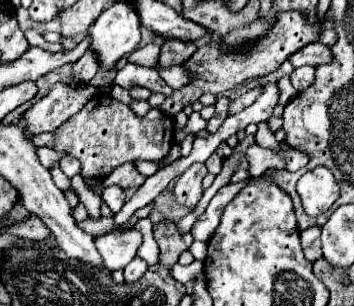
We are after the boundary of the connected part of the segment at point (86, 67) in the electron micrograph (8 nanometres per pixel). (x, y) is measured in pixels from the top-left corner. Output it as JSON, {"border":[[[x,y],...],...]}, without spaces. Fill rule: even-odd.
{"border":[[[87,50],[73,66],[73,74],[77,84],[87,84],[95,74],[97,74],[97,58],[93,54],[93,50]]]}

